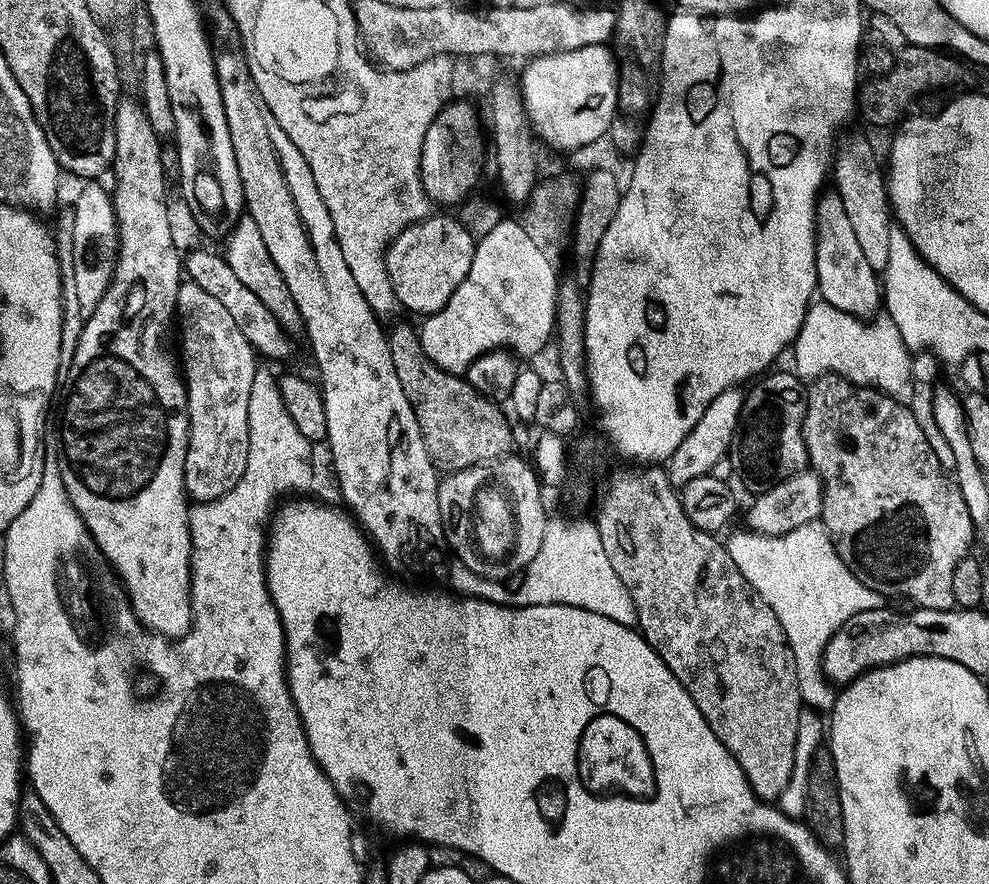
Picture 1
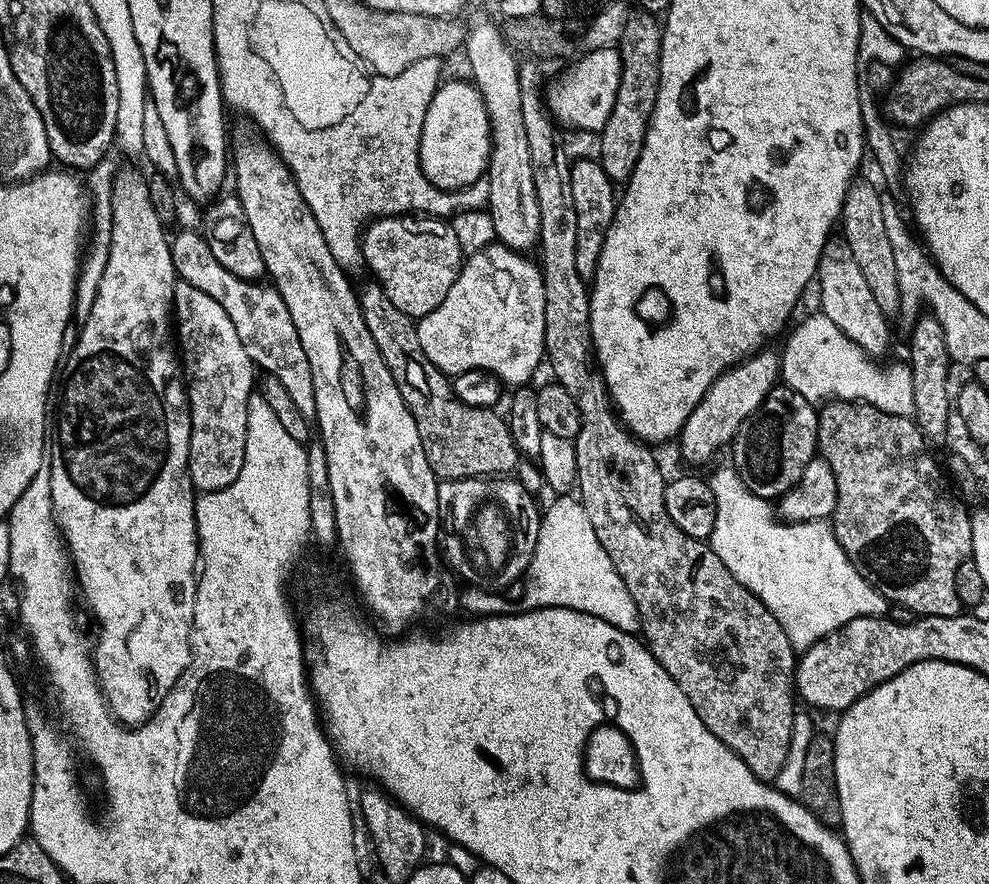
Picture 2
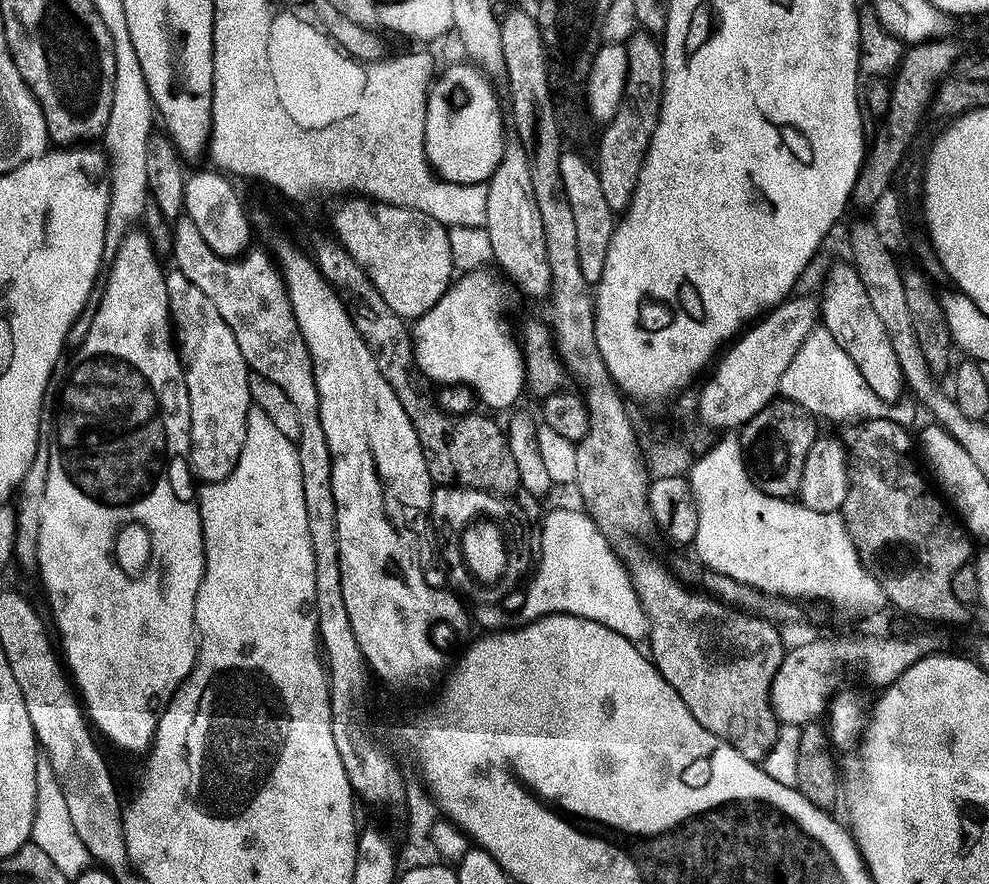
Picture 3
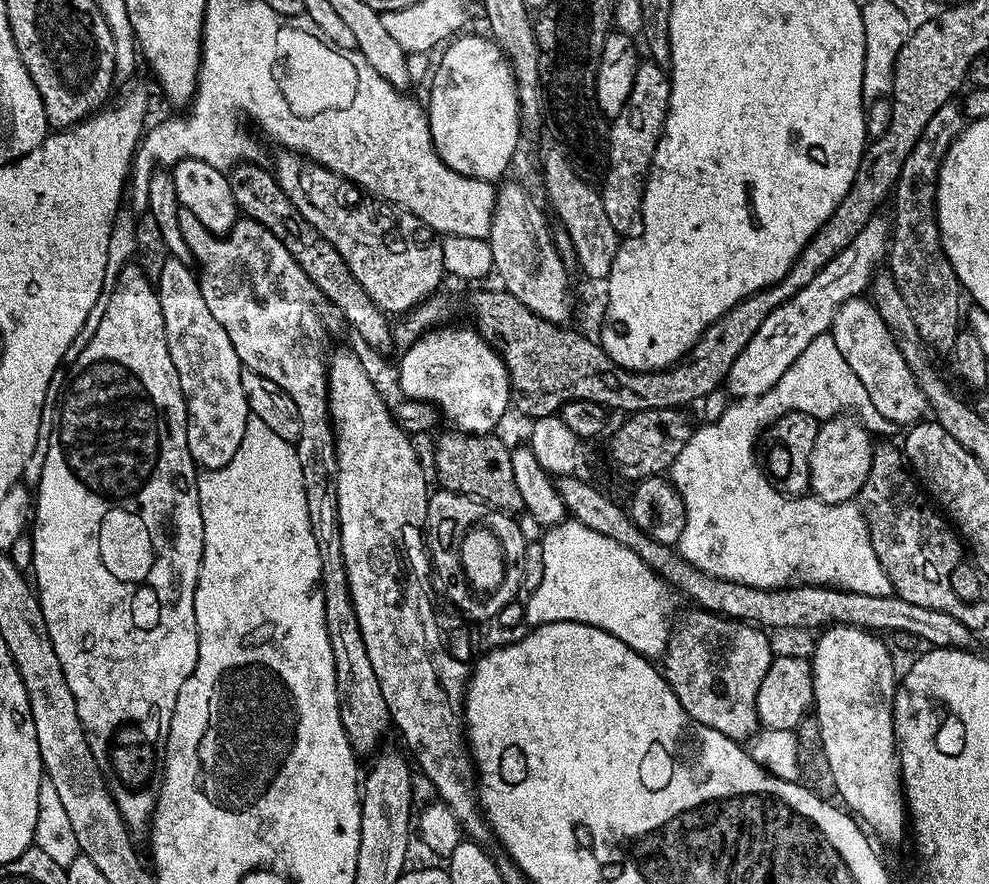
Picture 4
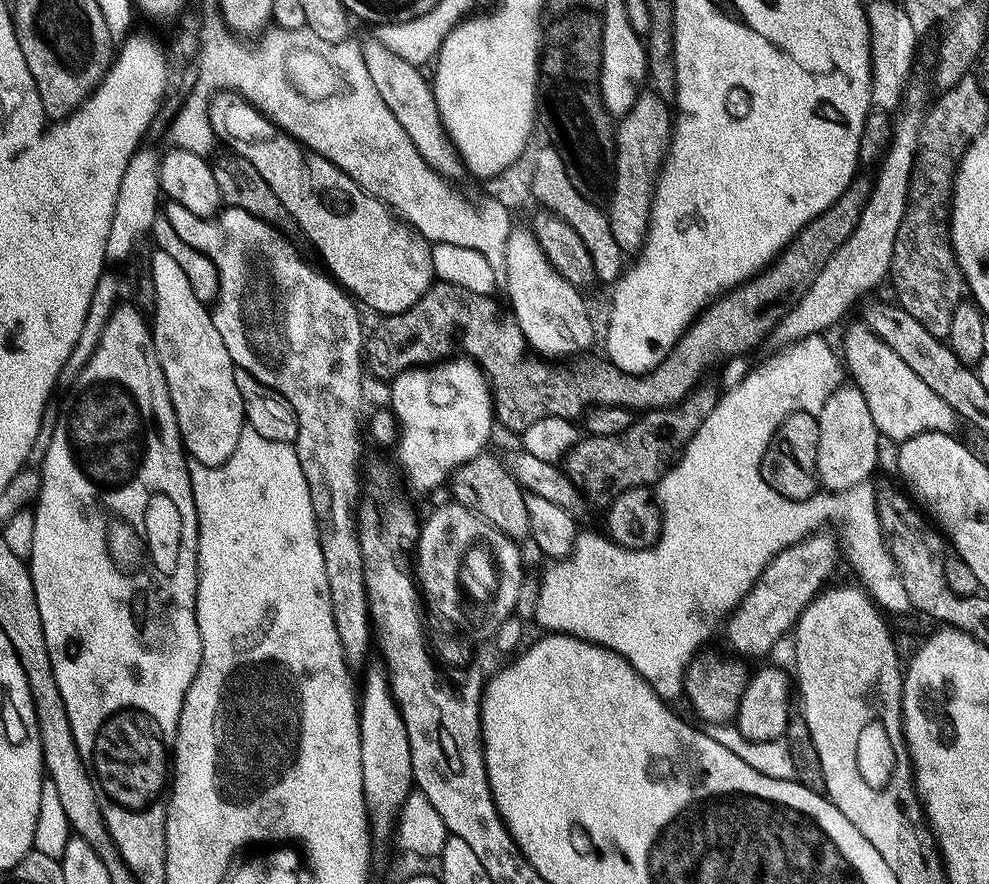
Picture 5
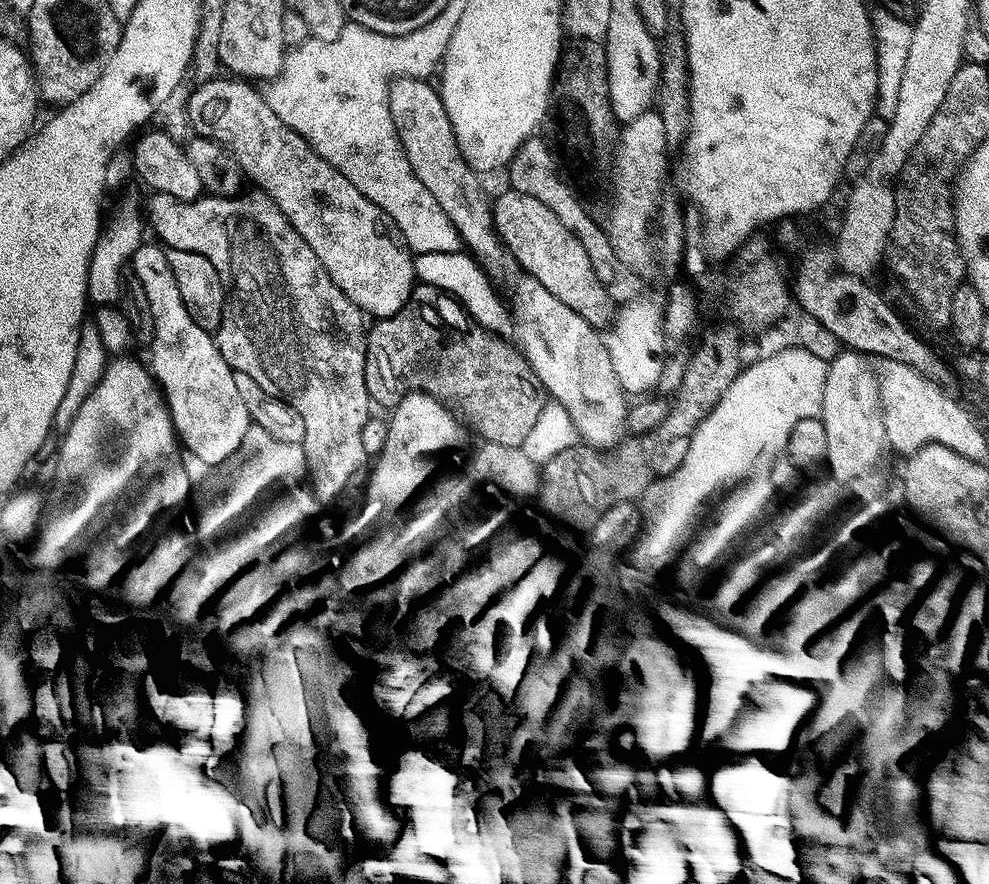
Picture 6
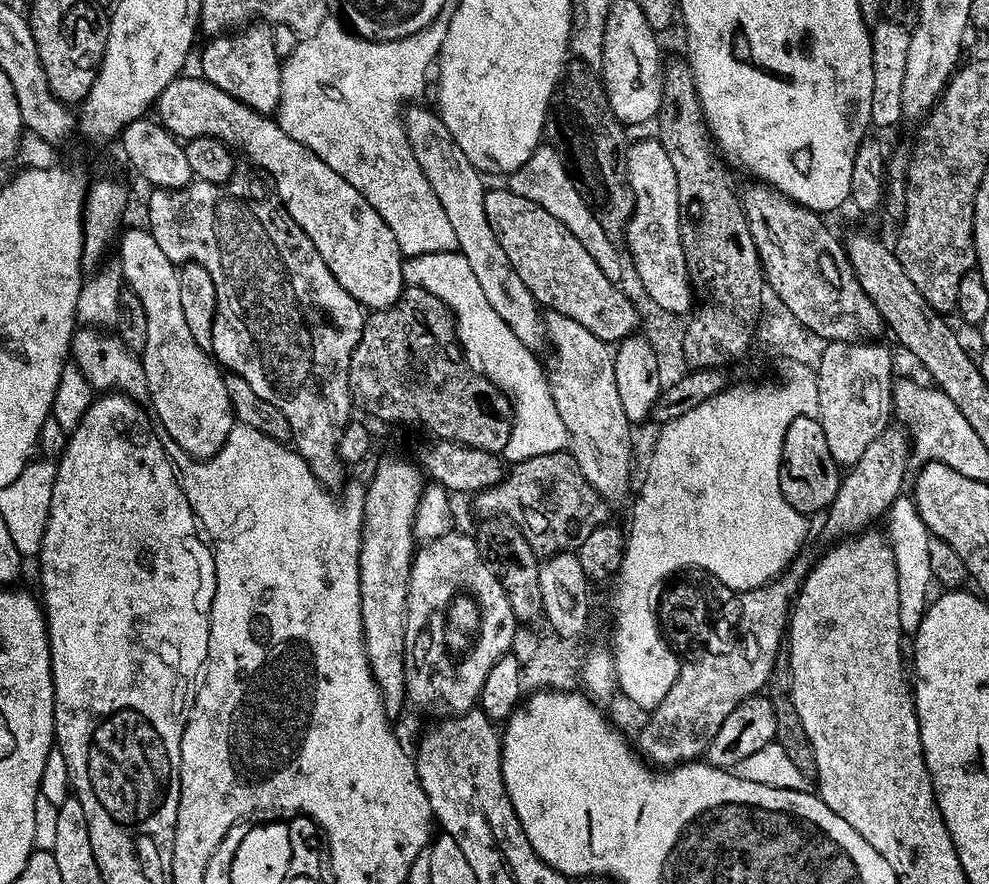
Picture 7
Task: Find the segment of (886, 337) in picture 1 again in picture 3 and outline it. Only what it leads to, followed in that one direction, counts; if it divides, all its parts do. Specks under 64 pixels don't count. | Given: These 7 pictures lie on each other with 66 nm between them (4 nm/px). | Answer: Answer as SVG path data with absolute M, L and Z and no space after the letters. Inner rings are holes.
M822 326L812 329L812 333L802 342L798 354L786 367L779 389L779 395L786 400L801 404L813 417L824 420L848 420L844 422L859 422L862 420L882 420L889 415L889 405L866 386L866 378L850 362L850 354L834 342L834 334Z

